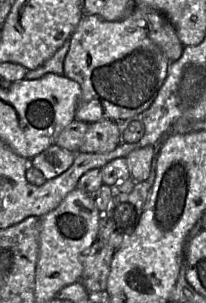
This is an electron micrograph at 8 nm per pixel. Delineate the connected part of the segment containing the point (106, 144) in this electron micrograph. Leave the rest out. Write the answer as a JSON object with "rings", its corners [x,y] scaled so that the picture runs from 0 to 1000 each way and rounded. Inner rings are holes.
{"rings":[[[534,393],[432,409],[383,502],[524,505],[587,469],[592,413]]]}

